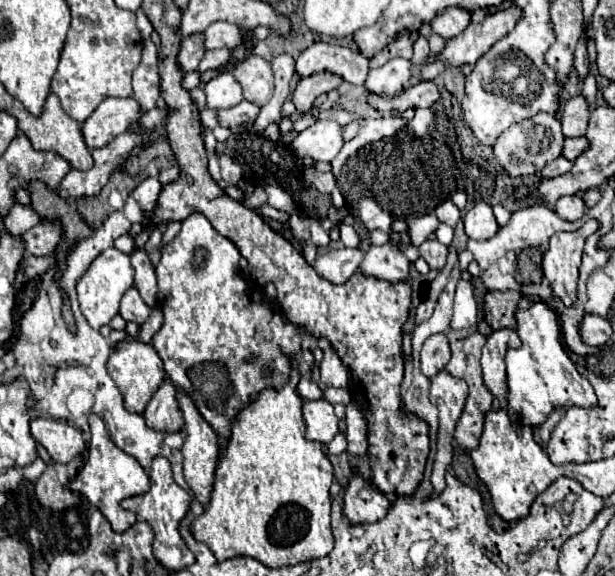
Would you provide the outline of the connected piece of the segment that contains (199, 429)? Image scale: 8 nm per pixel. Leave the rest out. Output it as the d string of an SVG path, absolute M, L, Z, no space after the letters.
M177 392L177 402L183 414L183 422L185 422L185 442L183 442L183 468L185 468L185 480L191 486L195 498L207 506L209 504L209 496L211 496L211 488L213 488L213 478L215 478L215 466L217 466L217 458L219 458L219 438L215 434L215 430L205 422L205 418L201 416L201 412L197 410L193 398L185 392Z

